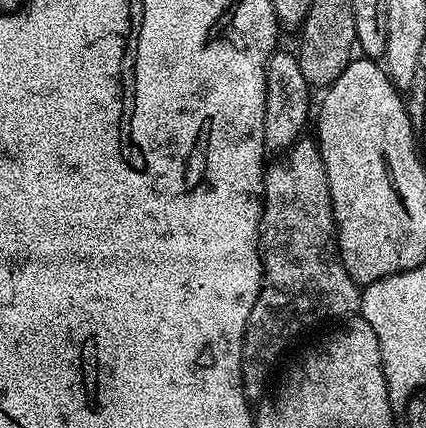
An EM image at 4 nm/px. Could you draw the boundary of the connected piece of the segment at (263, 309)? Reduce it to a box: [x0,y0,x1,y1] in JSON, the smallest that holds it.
[241,139,361,399]

